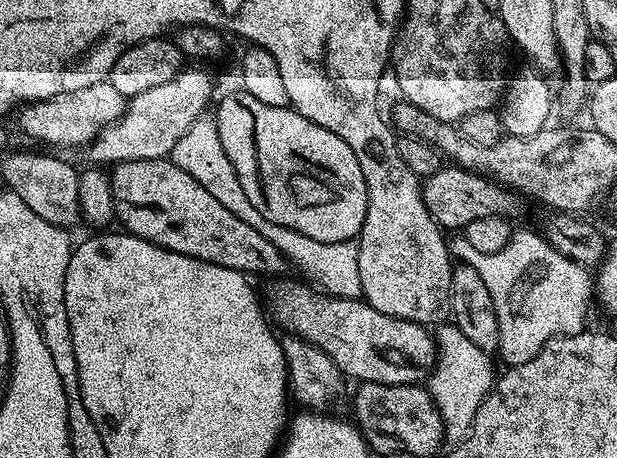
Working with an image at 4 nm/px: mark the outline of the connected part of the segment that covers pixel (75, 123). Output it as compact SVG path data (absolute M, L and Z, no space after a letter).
M111 80L99 81L94 83L94 87L82 87L82 91L70 91L45 101L25 104L16 117L16 125L26 136L36 141L61 145L64 149L76 149L79 145L91 145L100 130L120 120L125 108L126 98L114 88Z

